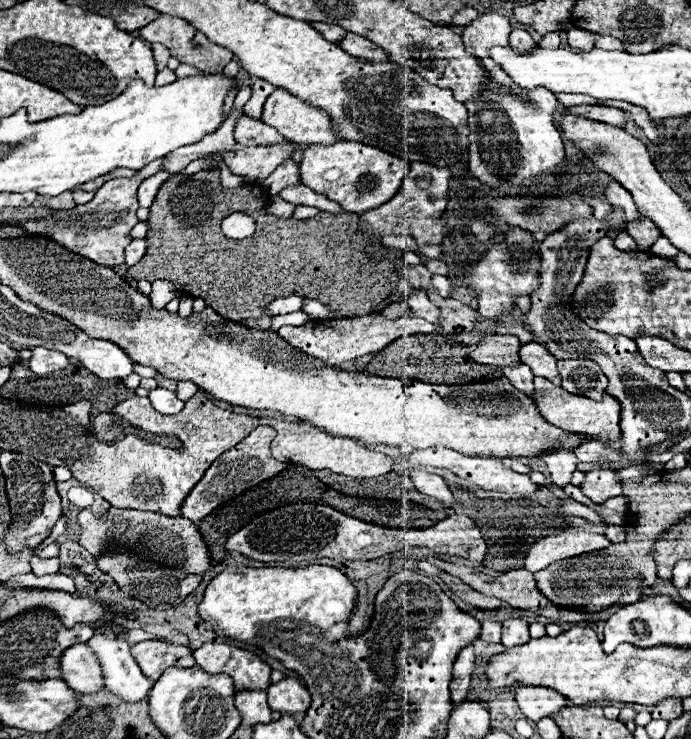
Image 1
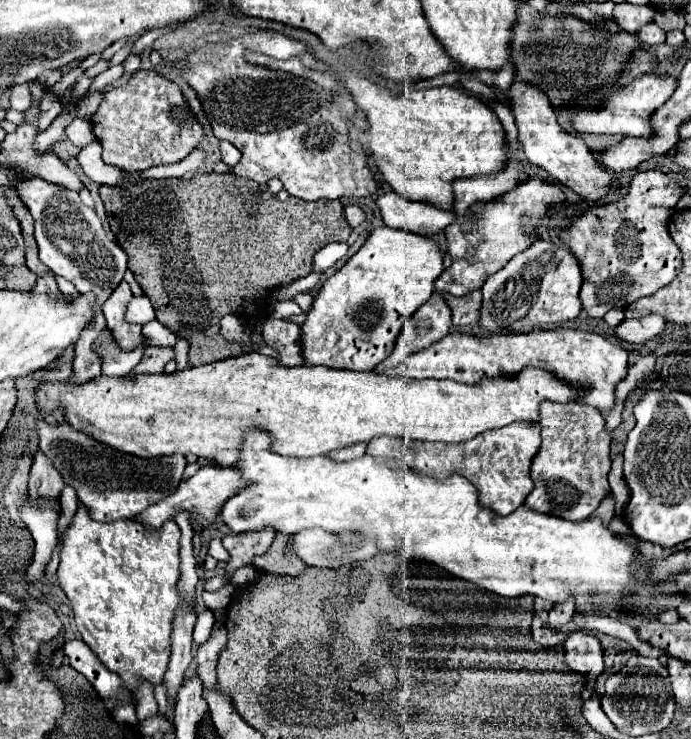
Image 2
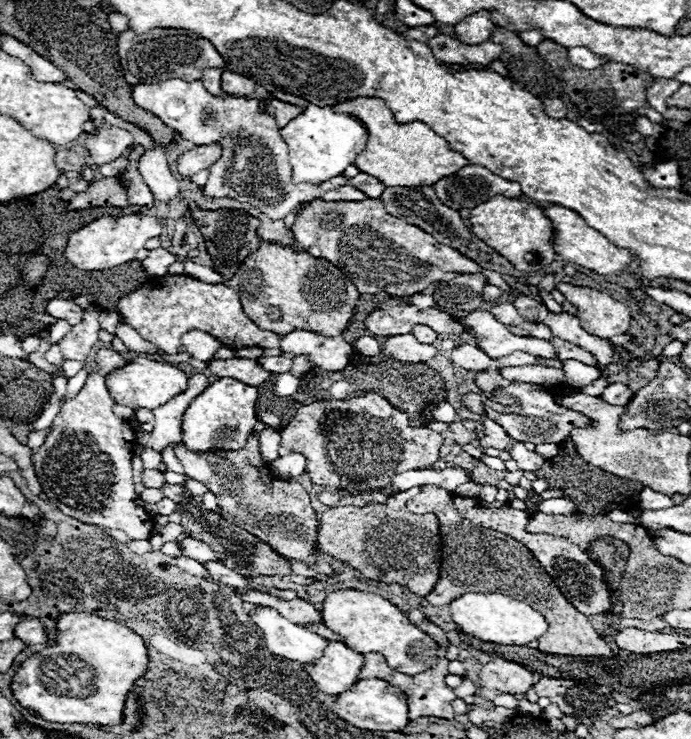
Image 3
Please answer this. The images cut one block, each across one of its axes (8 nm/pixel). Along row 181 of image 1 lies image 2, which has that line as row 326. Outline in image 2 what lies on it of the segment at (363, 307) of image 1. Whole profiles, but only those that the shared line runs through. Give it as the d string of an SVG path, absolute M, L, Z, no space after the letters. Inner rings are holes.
M196 174L196 178L188 180L144 180L128 188L100 186L110 228L128 254L128 268L134 272L144 294L152 300L158 320L176 336L190 340L190 366L202 366L240 354L240 344L230 344L222 338L220 318L238 314L248 322L262 320L268 314L268 302L256 298L258 290L276 290L296 278L308 276L312 272L314 254L330 242L346 242L352 232L342 218L344 206L340 200L306 202L294 196L286 202L266 200L258 206L256 216L248 216L244 202L250 202L256 192L254 182L234 174Z

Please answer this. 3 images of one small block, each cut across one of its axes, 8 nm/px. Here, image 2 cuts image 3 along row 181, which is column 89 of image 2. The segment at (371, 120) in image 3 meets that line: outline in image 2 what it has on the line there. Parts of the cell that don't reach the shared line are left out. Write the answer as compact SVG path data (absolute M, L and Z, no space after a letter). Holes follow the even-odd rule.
M246 352L234 358L204 366L186 366L174 374L128 374L96 376L90 382L74 382L74 374L62 382L46 382L36 388L36 406L40 412L62 412L66 424L102 442L110 448L134 454L138 458L158 458L166 454L194 454L218 466L234 466L238 460L238 442L250 426L262 426L276 436L274 450L284 456L318 456L356 442L370 442L374 436L400 436L406 440L466 442L490 428L502 428L516 420L538 422L538 404L542 400L572 402L576 388L560 382L542 368L524 368L516 378L482 380L480 384L460 384L454 380L412 380L390 378L374 372L348 372L326 366L284 368L274 358Z

